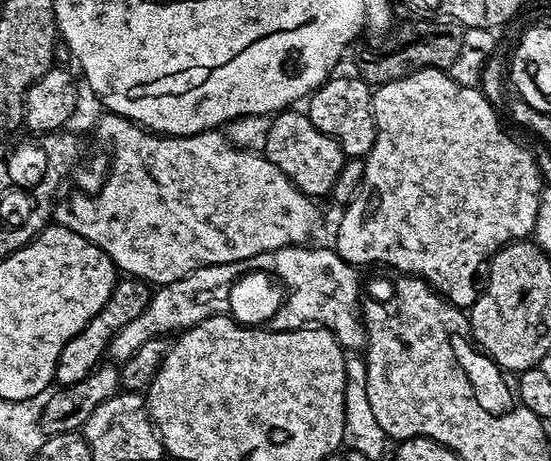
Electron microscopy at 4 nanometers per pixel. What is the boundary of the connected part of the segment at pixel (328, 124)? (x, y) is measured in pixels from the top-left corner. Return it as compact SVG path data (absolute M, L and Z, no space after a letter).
M331 75L325 84L310 93L304 111L316 130L328 134L328 138L332 138L340 146L343 157L364 158L372 150L378 133L374 121L374 94L371 85L361 76L338 75Z

